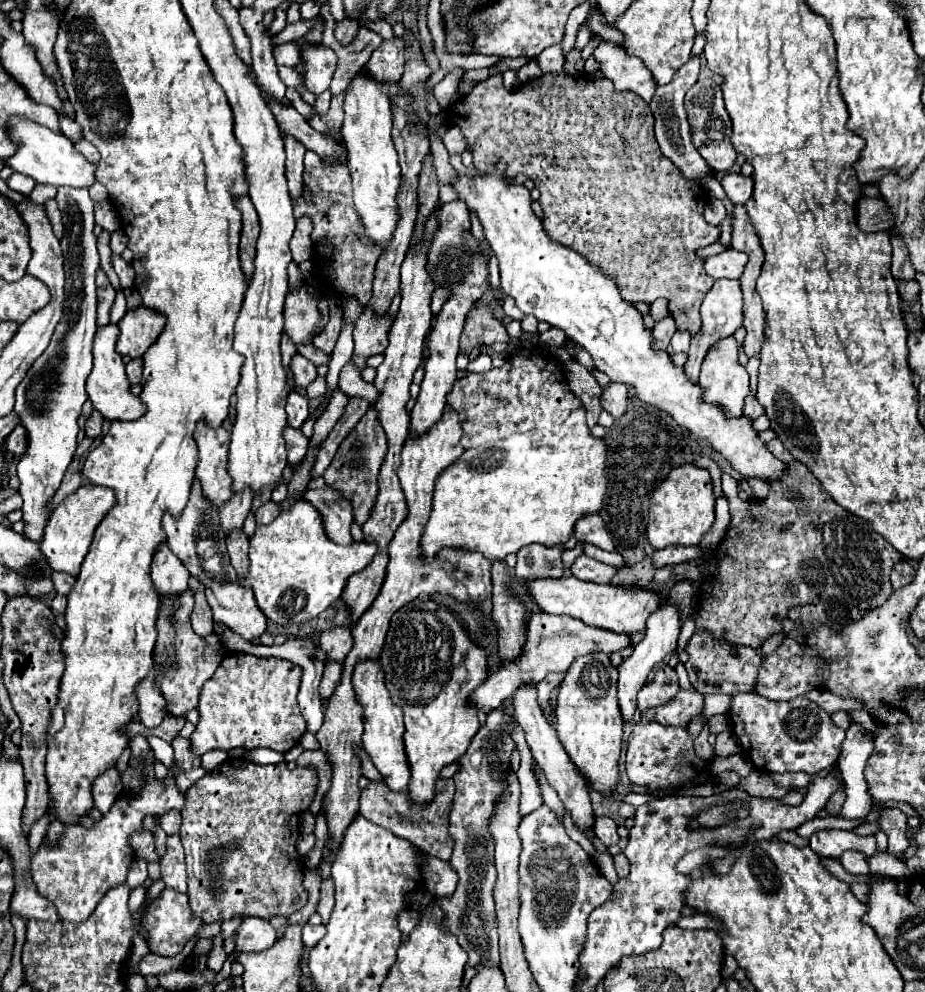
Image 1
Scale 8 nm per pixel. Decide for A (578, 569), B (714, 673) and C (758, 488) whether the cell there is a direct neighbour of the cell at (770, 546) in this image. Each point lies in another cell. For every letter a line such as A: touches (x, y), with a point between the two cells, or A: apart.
A: apart
B: touches (726, 640)
C: touches (767, 494)

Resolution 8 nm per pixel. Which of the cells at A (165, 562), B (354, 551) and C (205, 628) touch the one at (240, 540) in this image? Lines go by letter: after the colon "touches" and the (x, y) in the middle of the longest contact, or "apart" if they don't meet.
A: apart
B: touches (248, 559)
C: apart

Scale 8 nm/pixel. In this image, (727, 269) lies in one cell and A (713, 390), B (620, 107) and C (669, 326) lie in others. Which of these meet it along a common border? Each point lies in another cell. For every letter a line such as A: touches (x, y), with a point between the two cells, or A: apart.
A: apart
B: touches (706, 272)
C: apart

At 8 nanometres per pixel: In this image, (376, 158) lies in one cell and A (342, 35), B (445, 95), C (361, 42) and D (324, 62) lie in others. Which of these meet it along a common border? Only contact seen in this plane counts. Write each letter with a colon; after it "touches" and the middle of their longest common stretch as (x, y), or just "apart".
A: apart
B: apart
C: touches (353, 77)
D: apart

